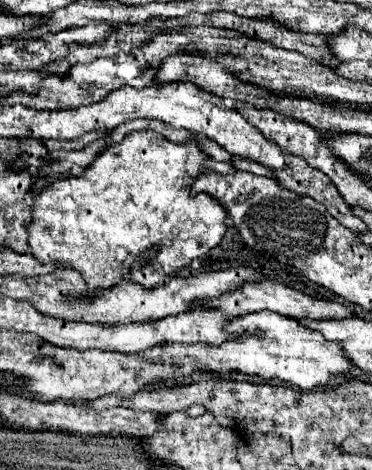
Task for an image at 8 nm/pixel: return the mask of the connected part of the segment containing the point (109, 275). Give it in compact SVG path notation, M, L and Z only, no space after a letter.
M135 131L135 133L129 133L125 135L125 139L117 145L111 145L107 147L103 153L97 155L97 159L85 169L85 173L81 177L67 177L67 179L59 179L55 183L51 183L49 187L45 187L33 201L33 209L31 209L31 223L27 227L29 231L29 247L31 247L31 255L35 259L39 259L41 263L51 263L51 265L63 265L63 267L71 267L71 269L77 269L87 285L87 293L83 297L87 299L93 299L95 293L99 289L111 289L115 285L119 285L123 279L125 281L131 281L131 283L139 283L147 289L151 287L159 287L163 285L171 273L183 269L185 265L189 265L193 259L197 257L203 257L207 255L213 247L217 247L227 231L227 225L225 225L225 219L227 219L227 211L225 207L215 201L211 195L205 195L205 193L199 193L199 195L191 195L189 189L191 189L191 183L193 183L193 177L199 175L201 171L205 171L203 167L203 161L207 161L209 157L199 149L199 145L195 141L191 143L185 143L185 145L177 145L177 143L171 143L167 141L163 135L155 133L155 131Z

